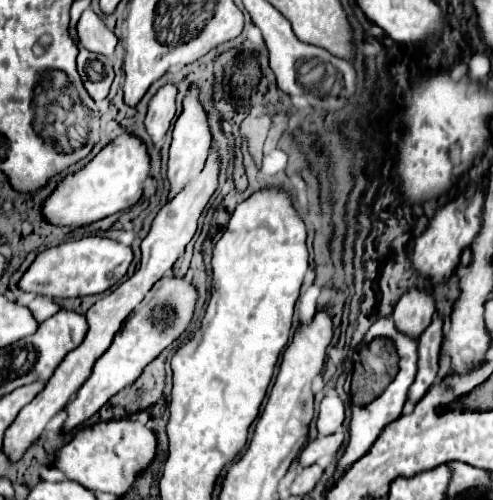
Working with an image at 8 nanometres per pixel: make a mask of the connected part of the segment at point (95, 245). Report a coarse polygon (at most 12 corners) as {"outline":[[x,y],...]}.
{"outline":[[86,236],[40,252],[20,288],[50,298],[102,294],[134,252]]}

